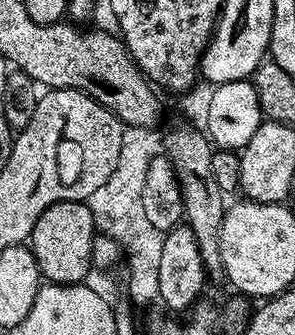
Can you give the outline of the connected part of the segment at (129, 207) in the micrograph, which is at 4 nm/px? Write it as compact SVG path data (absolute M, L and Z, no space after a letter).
M126 126L122 132L121 153L117 168L109 180L97 188L88 198L88 206L94 214L105 216L110 222L110 231L125 251L125 266L129 268L127 288L134 305L156 303L159 299L158 266L161 264L164 231L154 227L147 219L144 202L145 179L151 160L163 154L163 134L150 126Z

